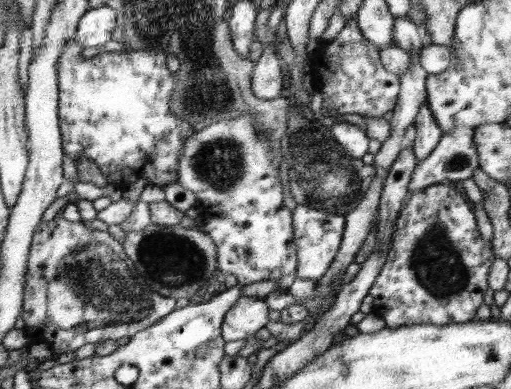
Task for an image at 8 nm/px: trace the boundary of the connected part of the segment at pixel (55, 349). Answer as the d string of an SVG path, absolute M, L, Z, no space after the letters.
M54 218L49 222L42 221L35 230L29 253L20 316L26 324L23 333L29 344L47 343L55 357L76 352L88 343L131 338L169 316L180 305L175 298L165 297L151 289L135 270L132 258L121 249L121 243L115 241L109 232L93 230L84 226L81 220L73 222L67 218Z

